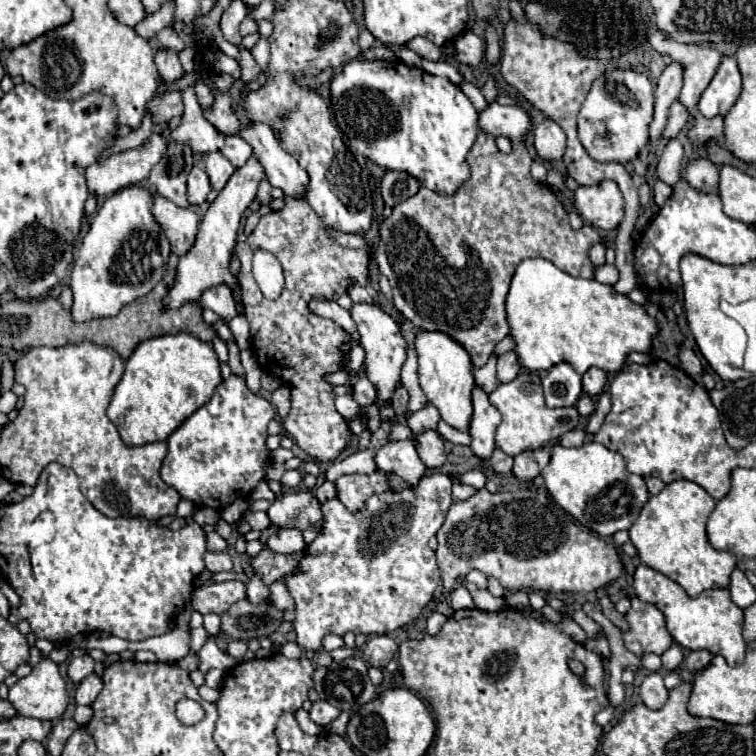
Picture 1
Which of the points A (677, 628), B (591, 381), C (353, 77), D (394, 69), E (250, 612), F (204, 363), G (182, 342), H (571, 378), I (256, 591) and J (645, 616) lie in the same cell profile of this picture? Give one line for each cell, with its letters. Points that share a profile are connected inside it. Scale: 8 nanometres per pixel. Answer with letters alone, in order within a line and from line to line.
A
B
C D
E
F G
H
I
J

